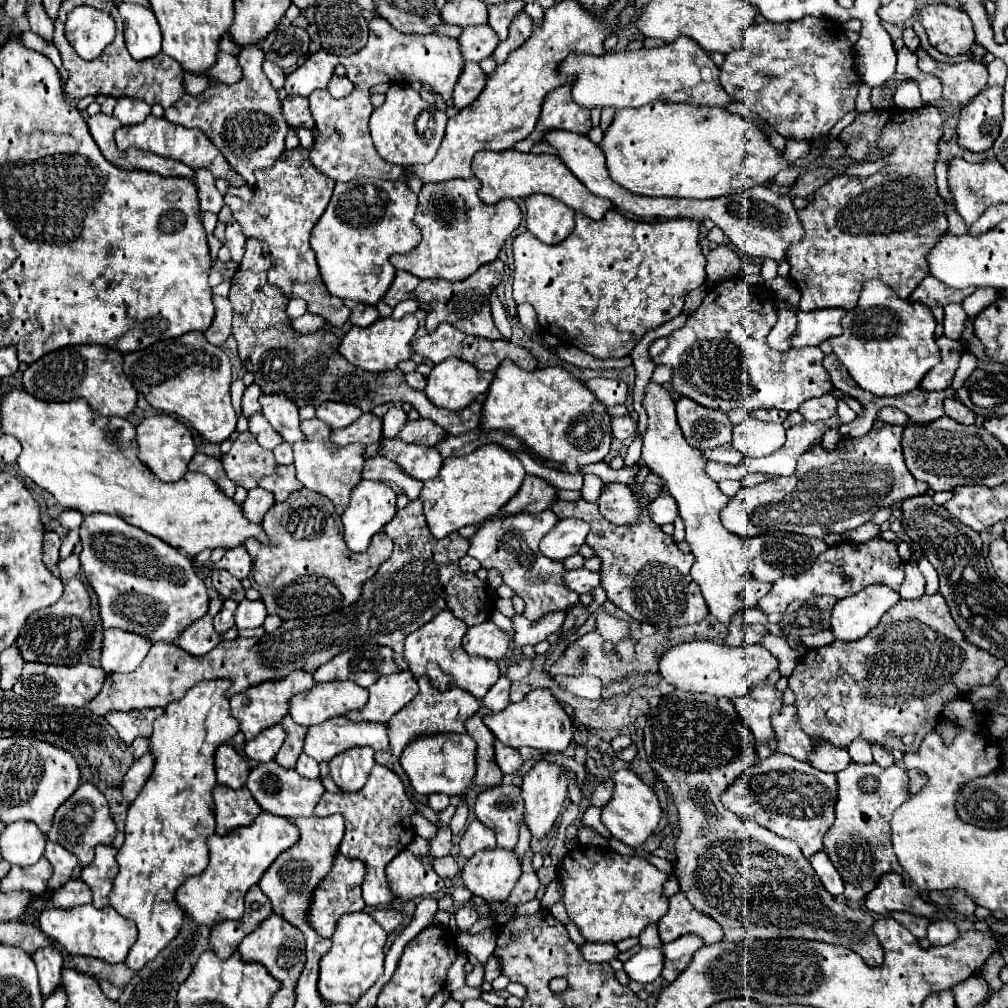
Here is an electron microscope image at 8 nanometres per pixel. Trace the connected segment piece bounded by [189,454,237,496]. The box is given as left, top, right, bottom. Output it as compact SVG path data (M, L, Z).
M195 454L191 464L189 464L189 470L191 472L201 472L201 474L207 474L209 478L213 478L213 482L217 482L221 486L221 490L225 490L225 494L233 496L237 486L227 478L225 470L223 470L223 464L219 458L213 458L213 456L207 456L207 454Z

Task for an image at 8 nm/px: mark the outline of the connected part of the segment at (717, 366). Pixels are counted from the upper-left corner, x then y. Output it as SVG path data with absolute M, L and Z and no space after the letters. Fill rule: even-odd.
M729 278L719 282L707 292L701 306L689 316L681 330L675 330L667 338L659 338L651 344L649 354L655 364L667 364L675 370L671 380L673 390L679 396L691 398L707 408L729 412L743 408L747 412L757 408L779 408L785 412L797 412L799 406L811 398L819 398L833 390L827 370L823 368L821 348L791 348L787 352L773 350L767 344L767 334L777 324L775 298L763 284L747 284L743 278Z

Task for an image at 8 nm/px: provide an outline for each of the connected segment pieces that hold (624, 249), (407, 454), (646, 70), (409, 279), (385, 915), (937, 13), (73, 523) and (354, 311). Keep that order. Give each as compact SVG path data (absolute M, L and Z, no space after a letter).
M611 210L601 222L593 222L577 211L573 232L555 246L543 244L531 232L523 232L513 240L513 298L517 304L529 302L537 312L539 326L551 326L551 334L561 342L577 346L597 358L629 356L649 330L679 316L685 294L705 282L707 260L699 246L699 234L699 222L687 218L639 222Z
M399 438L381 440L379 454L387 456L391 462L395 462L407 476L421 480L421 482L437 478L437 474L443 466L443 458L437 448L409 444Z
M677 38L659 48L639 48L635 52L607 52L603 56L571 54L563 62L561 72L575 78L573 100L585 108L639 108L667 98L669 102L727 110L735 102L719 82L717 64L691 38Z
M399 270L397 276L395 276L395 280L393 280L393 284L391 284L391 288L389 288L389 292L385 294L383 302L389 304L391 308L395 308L399 302L403 302L407 298L413 298L413 290L417 288L419 282L421 280L417 276Z
M381 908L381 910L375 910L371 912L373 918L377 918L377 922L387 930L387 932L393 932L405 918L403 912L399 910L393 910L393 908Z
M945 4L925 6L919 12L919 22L927 30L929 44L945 56L965 54L975 44L973 22L963 10Z
M65 510L65 512L61 514L59 522L61 522L61 526L65 526L65 528L69 528L69 530L71 530L71 528L79 528L81 522L83 522L83 514L77 512L77 510Z
M345 300L345 306L351 308L351 316L349 316L349 322L355 324L355 326L369 326L373 322L379 320L379 312L375 306L369 306L369 304L363 304L363 302L355 302L355 300Z

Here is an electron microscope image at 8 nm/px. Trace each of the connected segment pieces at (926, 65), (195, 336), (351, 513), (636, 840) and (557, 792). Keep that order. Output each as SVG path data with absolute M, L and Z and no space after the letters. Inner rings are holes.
M925 50L917 52L919 68L923 72L935 74L943 82L943 100L965 106L975 94L987 88L987 68L981 62L965 60L959 64L941 64L933 60Z
M187 332L173 340L161 340L145 350L125 354L123 370L145 400L171 416L187 420L209 442L227 440L237 428L237 414L231 406L231 360L207 342L203 332Z
M361 480L353 490L351 490L351 500L347 510L343 512L343 526L345 526L345 542L353 552L363 552L367 550L373 534L381 532L383 526L395 516L397 512L397 494L387 486L385 482L375 482L375 480Z
M631 768L617 770L613 774L613 782L615 782L615 790L613 790L609 804L603 806L603 810L601 810L601 822L615 838L629 844L631 848L639 848L647 842L649 836L655 834L655 830L659 826L659 820L661 820L659 800L655 796L655 792Z
M545 760L537 762L533 766L533 770L529 770L529 774L523 778L521 784L521 796L525 802L525 826L531 830L533 838L543 840L555 826L557 816L563 812L563 802L567 798L567 772L565 768L557 766L557 764L549 764Z

